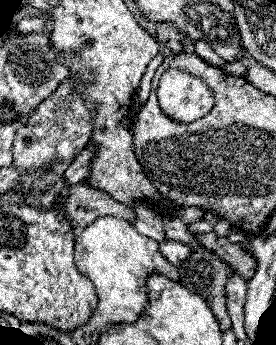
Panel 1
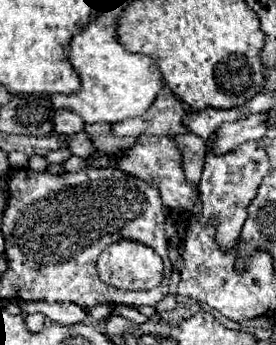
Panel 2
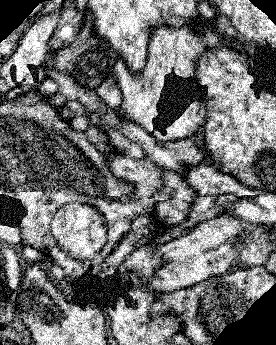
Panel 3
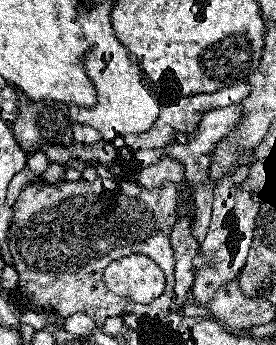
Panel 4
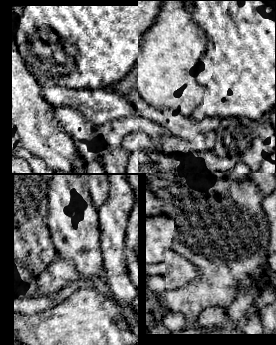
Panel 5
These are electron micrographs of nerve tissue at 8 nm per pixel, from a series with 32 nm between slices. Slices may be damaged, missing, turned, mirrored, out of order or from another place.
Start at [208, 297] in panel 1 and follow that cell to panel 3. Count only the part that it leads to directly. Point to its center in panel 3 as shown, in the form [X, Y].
[92, 62]

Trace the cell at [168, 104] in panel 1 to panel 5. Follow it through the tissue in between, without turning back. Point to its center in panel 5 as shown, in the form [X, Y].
[159, 240]

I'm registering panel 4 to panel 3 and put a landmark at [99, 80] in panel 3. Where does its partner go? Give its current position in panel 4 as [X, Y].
[69, 130]

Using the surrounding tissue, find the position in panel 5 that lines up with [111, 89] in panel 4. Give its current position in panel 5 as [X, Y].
[182, 61]

